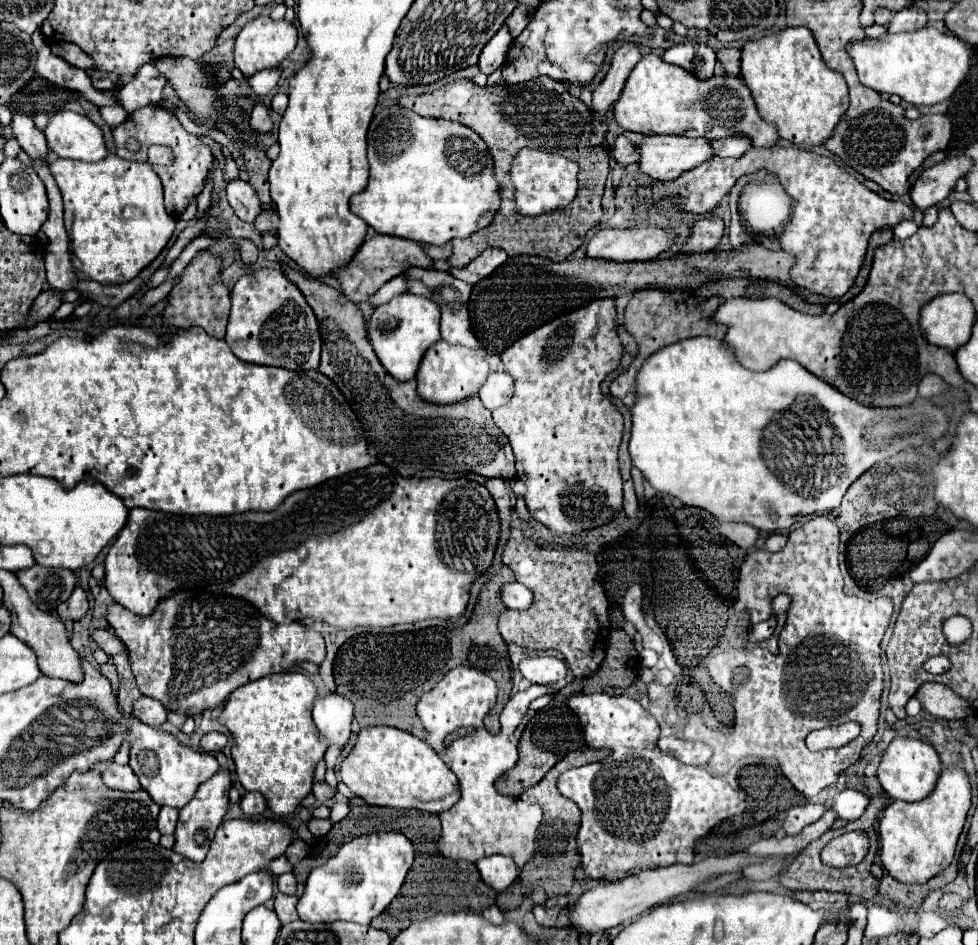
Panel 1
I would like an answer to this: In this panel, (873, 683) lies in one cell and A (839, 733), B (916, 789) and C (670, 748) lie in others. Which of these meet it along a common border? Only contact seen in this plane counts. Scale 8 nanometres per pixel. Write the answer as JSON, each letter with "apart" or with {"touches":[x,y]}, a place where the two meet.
{"A":{"touches":[832,726]},"B":"apart","C":{"touches":[712,751]}}

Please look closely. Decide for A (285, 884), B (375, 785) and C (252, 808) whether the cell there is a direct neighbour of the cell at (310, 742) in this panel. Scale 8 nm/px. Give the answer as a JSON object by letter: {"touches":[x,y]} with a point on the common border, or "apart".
{"A":"apart","B":"apart","C":{"touches":[260,793]}}

